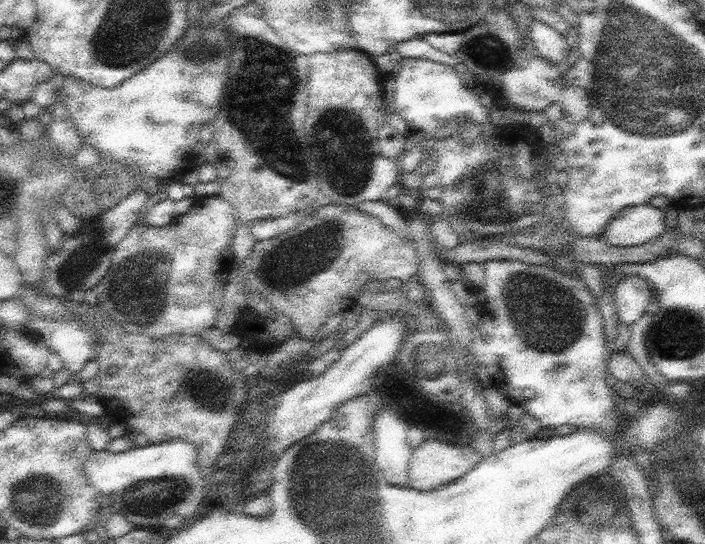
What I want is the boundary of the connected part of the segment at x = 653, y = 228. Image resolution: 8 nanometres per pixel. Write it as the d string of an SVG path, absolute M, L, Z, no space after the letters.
M650 203L626 208L600 237L608 246L618 248L650 243L668 229L665 213Z

